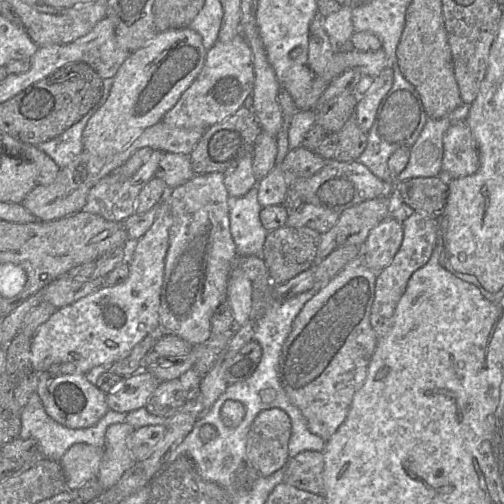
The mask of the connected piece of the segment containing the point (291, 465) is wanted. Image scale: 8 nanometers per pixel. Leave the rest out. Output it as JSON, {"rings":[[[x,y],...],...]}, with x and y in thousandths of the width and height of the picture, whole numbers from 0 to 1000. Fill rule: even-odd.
{"rings":[[[609,893],[573,909],[560,956],[623,980],[639,980],[643,970],[641,937],[641,899]]]}

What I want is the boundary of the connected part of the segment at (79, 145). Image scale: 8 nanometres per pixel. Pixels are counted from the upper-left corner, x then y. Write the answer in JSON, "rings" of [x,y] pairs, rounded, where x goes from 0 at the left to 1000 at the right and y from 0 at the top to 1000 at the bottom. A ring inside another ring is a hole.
{"rings":[[[210,155],[204,163],[204,185],[192,206],[153,244],[135,254],[121,268],[75,288],[75,294],[105,315],[119,337],[139,325],[167,300],[163,266],[183,228],[210,202],[224,169],[224,155]]]}

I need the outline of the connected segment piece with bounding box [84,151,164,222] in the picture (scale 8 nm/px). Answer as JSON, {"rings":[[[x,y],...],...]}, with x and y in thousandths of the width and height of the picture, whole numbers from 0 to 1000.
{"rings":[[[304,300],[296,317],[260,351],[220,343],[177,375],[167,417],[222,440],[244,440],[268,421],[268,405],[284,371],[308,353],[321,300]]]}

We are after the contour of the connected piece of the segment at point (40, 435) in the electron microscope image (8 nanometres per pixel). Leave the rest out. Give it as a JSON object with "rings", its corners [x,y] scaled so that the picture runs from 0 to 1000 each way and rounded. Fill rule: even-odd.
{"rings":[[[67,778],[56,800],[44,810],[40,817],[42,831],[42,855],[40,869],[71,871],[77,879],[77,895],[87,905],[87,909],[117,917],[125,903],[149,881],[167,879],[188,887],[204,889],[208,883],[208,863],[210,853],[216,845],[224,841],[250,837],[252,819],[234,819],[216,813],[198,835],[175,849],[143,851],[135,849],[99,827],[83,802],[83,796],[75,782]]]}

